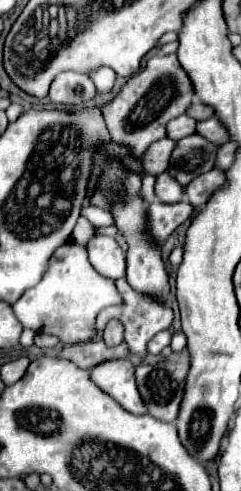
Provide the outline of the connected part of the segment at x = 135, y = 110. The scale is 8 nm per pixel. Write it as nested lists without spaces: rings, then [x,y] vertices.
[[[175,53],[151,57],[147,67],[133,75],[121,89],[121,93],[109,105],[103,107],[111,139],[117,145],[129,147],[137,155],[145,153],[151,143],[167,137],[167,123],[177,115],[183,115],[189,109],[193,97],[193,83],[185,69],[179,65]]]

